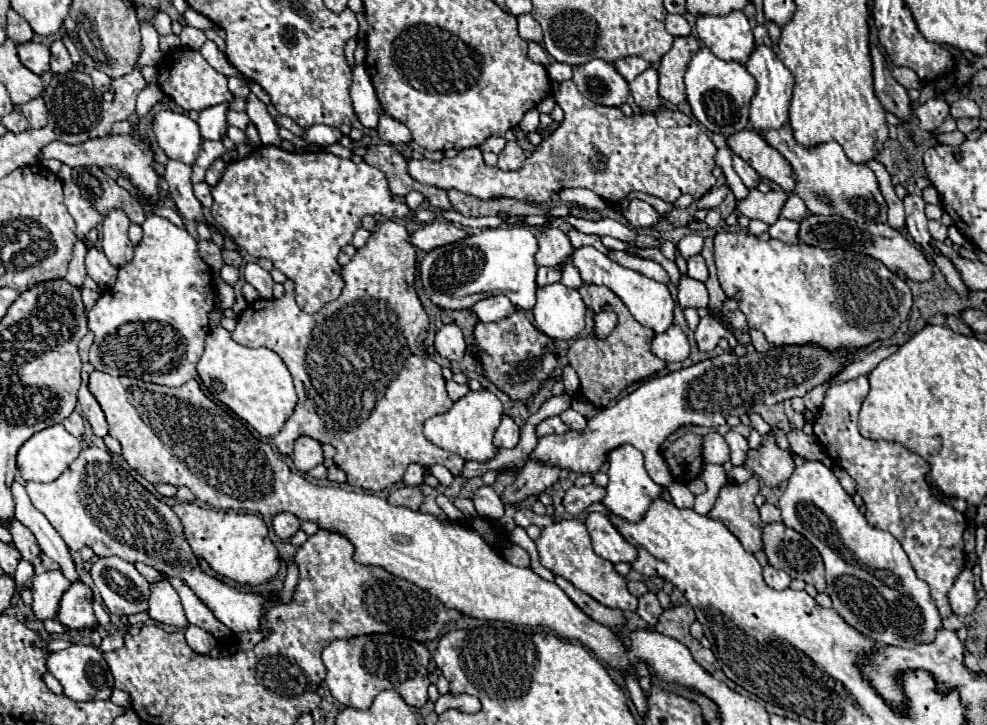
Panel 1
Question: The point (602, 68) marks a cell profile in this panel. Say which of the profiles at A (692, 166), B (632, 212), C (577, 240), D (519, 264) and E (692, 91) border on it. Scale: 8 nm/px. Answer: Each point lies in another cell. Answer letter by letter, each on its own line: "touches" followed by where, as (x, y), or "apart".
A: touches (591, 98)
B: apart
C: apart
D: apart
E: apart

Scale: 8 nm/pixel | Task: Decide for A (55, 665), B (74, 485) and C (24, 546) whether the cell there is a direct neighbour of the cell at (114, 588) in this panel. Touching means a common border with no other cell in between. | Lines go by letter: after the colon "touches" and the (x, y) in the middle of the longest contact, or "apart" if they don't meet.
A: apart
B: touches (117, 556)
C: apart

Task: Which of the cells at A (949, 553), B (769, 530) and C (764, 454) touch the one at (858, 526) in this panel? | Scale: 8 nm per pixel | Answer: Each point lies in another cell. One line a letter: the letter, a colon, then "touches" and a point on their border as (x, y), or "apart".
A: touches (909, 561)
B: touches (813, 546)
C: touches (792, 474)

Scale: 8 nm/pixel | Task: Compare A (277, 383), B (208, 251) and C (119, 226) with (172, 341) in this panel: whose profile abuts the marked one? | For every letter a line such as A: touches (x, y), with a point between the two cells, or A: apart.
A: touches (203, 352)
B: touches (202, 258)
C: touches (130, 260)

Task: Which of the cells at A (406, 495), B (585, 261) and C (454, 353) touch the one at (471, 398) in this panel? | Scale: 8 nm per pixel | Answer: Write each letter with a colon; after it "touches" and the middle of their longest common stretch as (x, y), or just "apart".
A: apart
B: apart
C: apart

